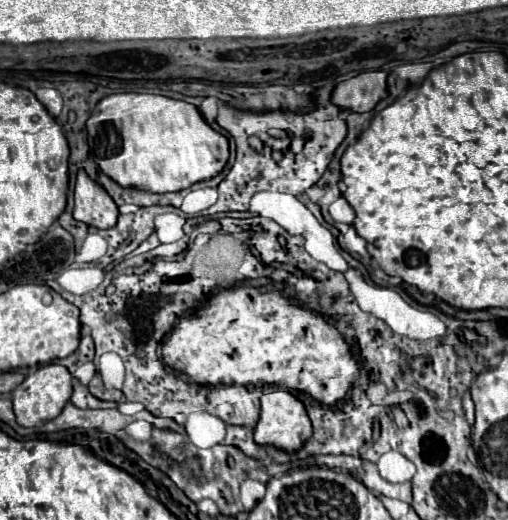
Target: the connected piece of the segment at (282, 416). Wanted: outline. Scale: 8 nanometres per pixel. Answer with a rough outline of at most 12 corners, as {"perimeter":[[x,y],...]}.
{"perimeter":[[288,390],[262,394],[254,442],[290,454],[312,436]]}

